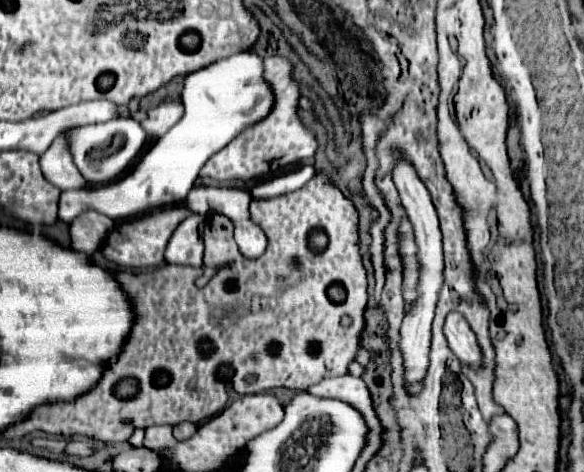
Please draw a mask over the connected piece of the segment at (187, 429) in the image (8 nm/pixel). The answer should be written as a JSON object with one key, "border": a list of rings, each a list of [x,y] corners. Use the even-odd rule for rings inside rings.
{"border":[[[181,422],[181,424],[173,426],[173,436],[175,436],[177,440],[187,440],[187,438],[191,438],[195,432],[197,432],[197,426],[191,424],[191,422]]]}

